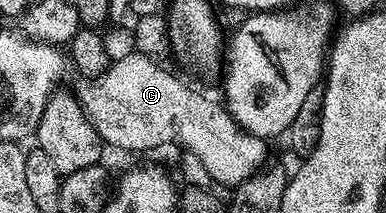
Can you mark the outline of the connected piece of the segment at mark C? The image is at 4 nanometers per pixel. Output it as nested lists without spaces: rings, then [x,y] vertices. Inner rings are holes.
[[[130,51],[130,53],[124,54],[119,61],[118,58],[111,60],[110,66],[107,67],[105,72],[101,73],[98,77],[87,80],[85,83],[82,83],[86,85],[82,85],[79,87],[79,89],[76,89],[76,96],[82,103],[82,110],[86,112],[86,118],[88,118],[92,124],[94,124],[99,137],[102,138],[103,142],[105,142],[109,148],[111,145],[112,148],[123,149],[123,151],[126,153],[142,153],[145,151],[145,149],[158,149],[161,147],[161,145],[183,145],[183,147],[186,148],[187,151],[190,152],[200,164],[202,164],[203,171],[206,172],[212,180],[219,181],[219,183],[222,185],[230,185],[229,187],[237,187],[242,185],[250,178],[252,174],[257,173],[259,169],[263,168],[263,166],[267,164],[267,142],[263,140],[263,138],[252,135],[251,133],[247,133],[245,129],[241,129],[234,121],[234,116],[231,115],[226,109],[225,104],[218,102],[217,105],[212,98],[205,97],[204,94],[197,93],[197,91],[194,89],[189,89],[189,87],[186,86],[176,74],[169,73],[164,66],[157,64],[160,63],[155,60],[155,58],[137,51]]]

